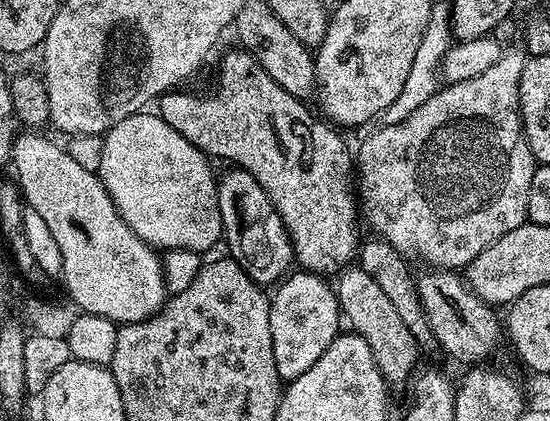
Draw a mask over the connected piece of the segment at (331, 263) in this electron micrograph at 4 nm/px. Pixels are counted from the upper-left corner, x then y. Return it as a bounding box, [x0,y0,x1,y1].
[157,48,361,276]

